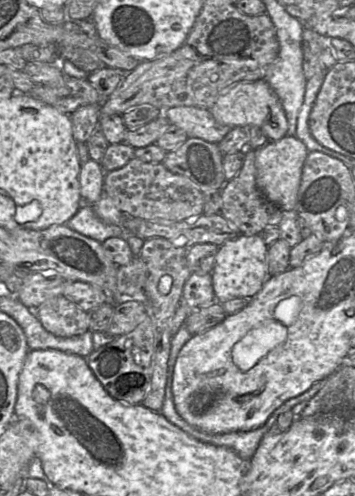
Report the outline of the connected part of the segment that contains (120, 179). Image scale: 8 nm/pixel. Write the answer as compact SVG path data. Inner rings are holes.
M136 157L124 167L105 174L103 195L109 196L114 205L125 215L149 221L181 222L203 214L204 195L193 182L171 172L163 163L145 162Z

